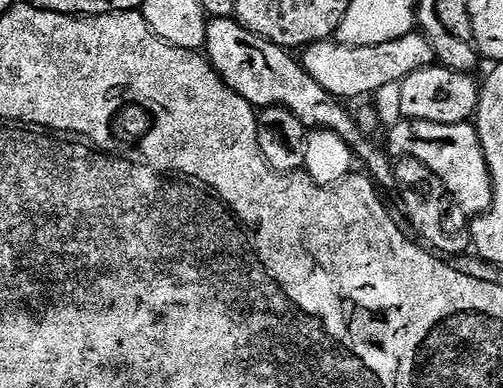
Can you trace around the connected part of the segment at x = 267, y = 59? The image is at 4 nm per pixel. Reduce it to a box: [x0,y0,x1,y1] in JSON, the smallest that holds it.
[202,18,396,188]

